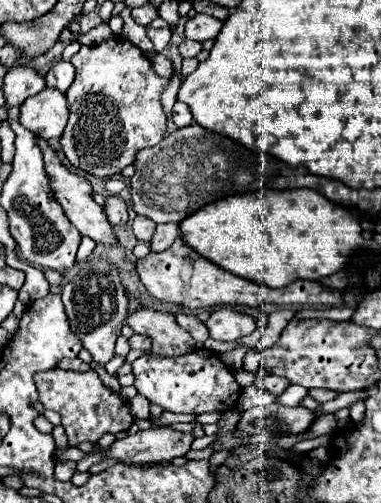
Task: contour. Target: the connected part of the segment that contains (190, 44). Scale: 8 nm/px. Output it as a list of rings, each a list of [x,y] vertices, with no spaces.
[[[184,40],[180,44],[180,56],[182,58],[194,58],[194,56],[198,56],[200,50],[202,50],[202,44],[198,44],[194,40]]]

